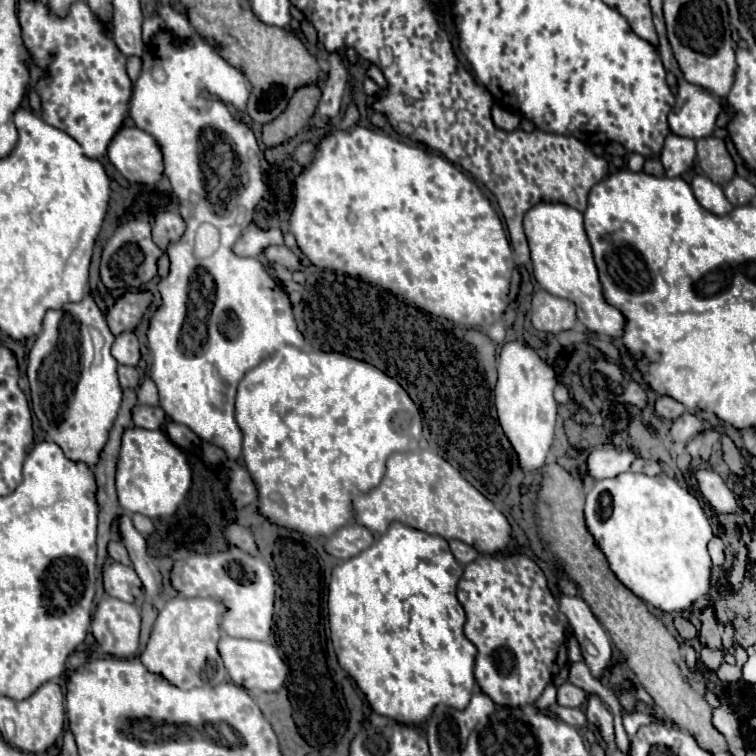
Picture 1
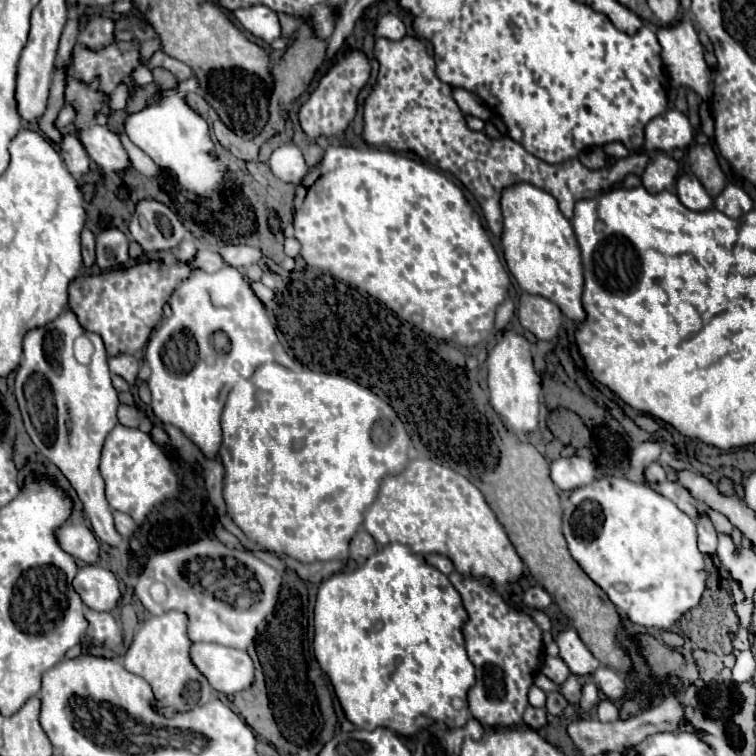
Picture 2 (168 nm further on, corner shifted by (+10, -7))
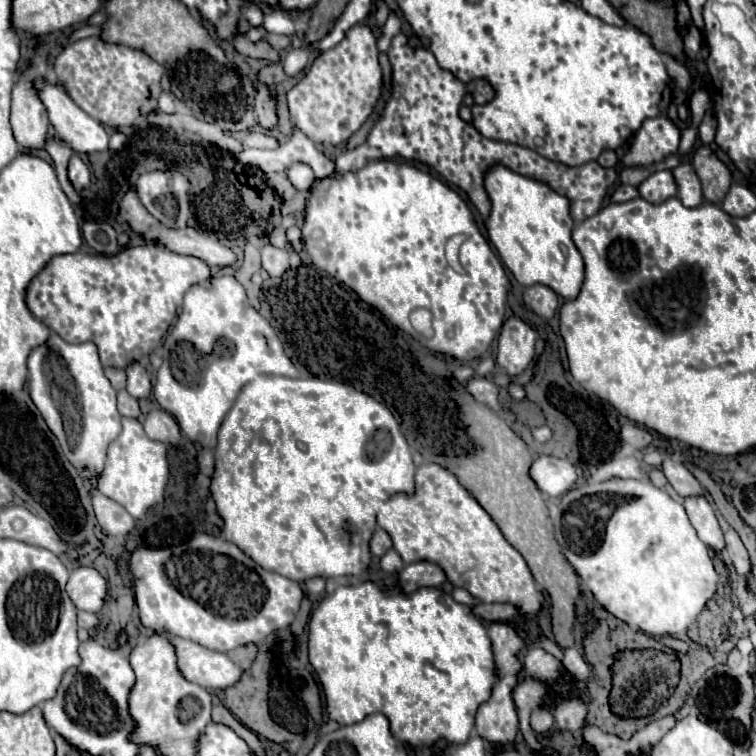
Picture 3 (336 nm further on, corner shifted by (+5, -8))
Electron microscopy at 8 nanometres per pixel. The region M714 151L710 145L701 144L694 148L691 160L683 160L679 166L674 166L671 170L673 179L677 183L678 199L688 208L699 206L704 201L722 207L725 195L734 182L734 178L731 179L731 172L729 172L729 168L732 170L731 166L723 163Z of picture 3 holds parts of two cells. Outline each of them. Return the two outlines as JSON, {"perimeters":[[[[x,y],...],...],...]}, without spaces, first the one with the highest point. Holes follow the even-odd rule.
{"perimeters":[[[[710,145],[694,148],[691,163],[699,178],[703,199],[715,206],[722,207],[722,202],[734,178],[731,179],[731,166],[723,163]]],[[[691,160],[681,161],[679,166],[674,166],[671,172],[675,183],[677,183],[678,199],[683,205],[693,208],[704,202],[702,187]]]]}

